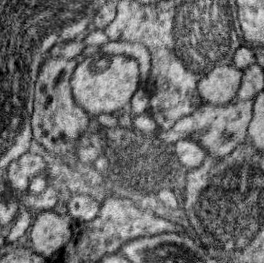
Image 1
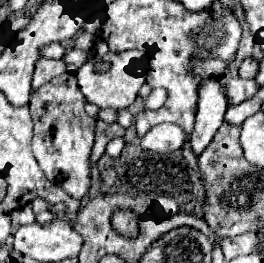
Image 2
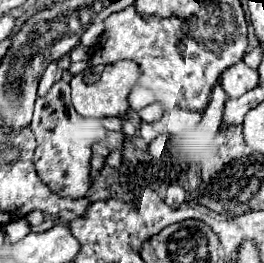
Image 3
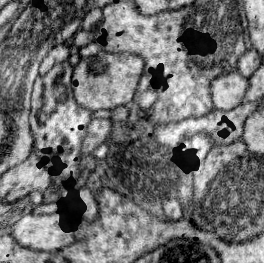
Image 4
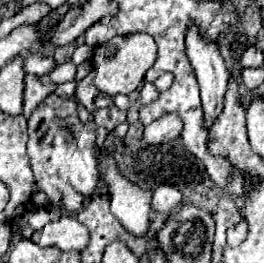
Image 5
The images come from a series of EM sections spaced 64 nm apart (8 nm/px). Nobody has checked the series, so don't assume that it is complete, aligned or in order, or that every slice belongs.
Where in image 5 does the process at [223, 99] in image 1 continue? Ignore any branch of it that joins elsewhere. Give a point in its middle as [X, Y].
[253, 77]

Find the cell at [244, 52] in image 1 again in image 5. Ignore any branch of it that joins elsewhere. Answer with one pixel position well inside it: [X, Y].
[253, 58]

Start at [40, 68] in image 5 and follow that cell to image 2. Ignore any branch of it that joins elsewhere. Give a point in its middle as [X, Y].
[55, 51]

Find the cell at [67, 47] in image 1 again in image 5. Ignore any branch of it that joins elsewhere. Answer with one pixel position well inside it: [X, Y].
[35, 93]

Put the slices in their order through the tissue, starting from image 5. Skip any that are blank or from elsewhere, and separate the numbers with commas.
5, 2, 3, 4, 1

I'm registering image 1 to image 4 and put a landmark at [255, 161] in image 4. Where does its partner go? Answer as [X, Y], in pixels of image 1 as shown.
[255, 168]

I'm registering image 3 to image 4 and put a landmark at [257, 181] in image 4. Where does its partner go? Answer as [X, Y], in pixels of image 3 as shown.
[257, 177]

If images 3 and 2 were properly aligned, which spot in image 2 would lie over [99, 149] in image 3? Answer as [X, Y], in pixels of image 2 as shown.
[97, 144]

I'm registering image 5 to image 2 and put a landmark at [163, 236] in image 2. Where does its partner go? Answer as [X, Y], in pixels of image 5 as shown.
[167, 223]

